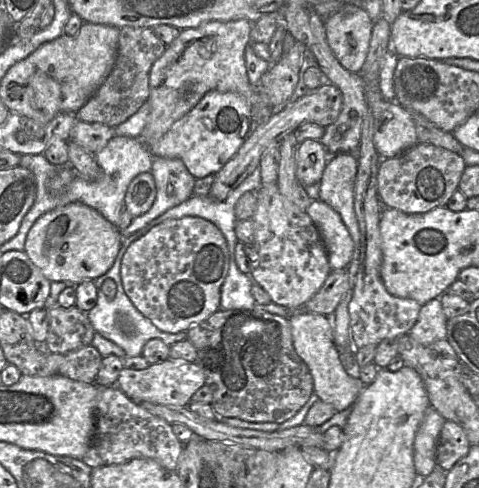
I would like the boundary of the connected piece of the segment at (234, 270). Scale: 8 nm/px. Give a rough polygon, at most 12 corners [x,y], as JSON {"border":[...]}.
{"border":[[229,262],[220,309],[254,309],[252,279]]}

